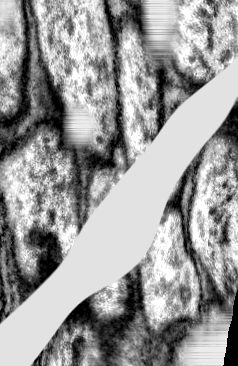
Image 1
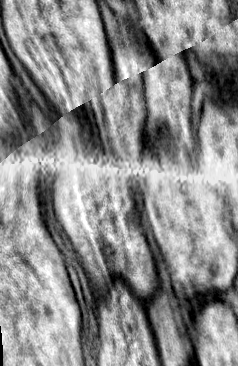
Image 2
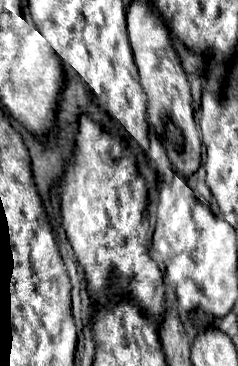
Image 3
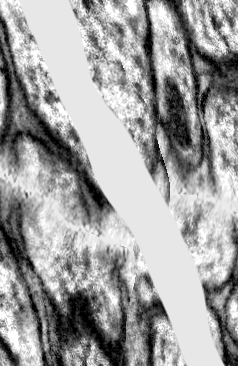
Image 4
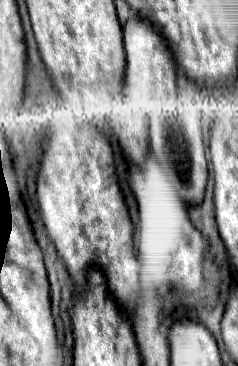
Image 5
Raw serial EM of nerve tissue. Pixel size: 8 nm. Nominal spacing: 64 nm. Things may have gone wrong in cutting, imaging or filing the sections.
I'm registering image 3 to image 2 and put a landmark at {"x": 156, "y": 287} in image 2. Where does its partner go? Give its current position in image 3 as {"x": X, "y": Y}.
{"x": 165, "y": 311}

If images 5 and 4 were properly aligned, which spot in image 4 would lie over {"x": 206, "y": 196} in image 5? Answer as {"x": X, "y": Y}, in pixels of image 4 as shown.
{"x": 203, "y": 155}

